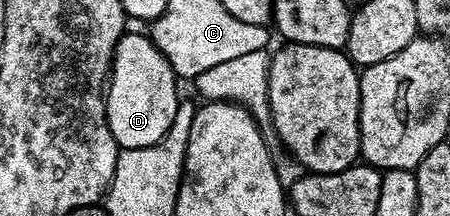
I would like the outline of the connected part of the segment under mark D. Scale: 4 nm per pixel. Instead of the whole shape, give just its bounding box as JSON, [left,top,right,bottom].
[105,32,181,149]

